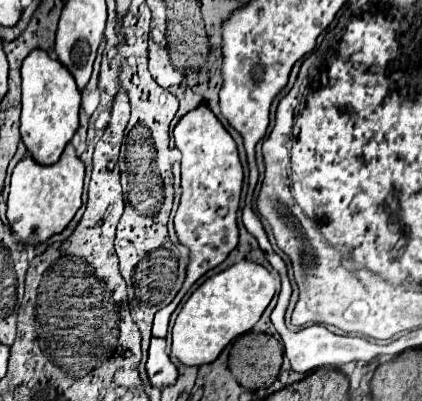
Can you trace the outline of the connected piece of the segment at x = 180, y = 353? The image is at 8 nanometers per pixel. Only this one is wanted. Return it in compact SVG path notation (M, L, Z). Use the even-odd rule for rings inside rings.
M241 261L203 281L179 311L171 329L171 353L187 367L213 363L239 335L253 329L275 295L273 275L259 263Z

